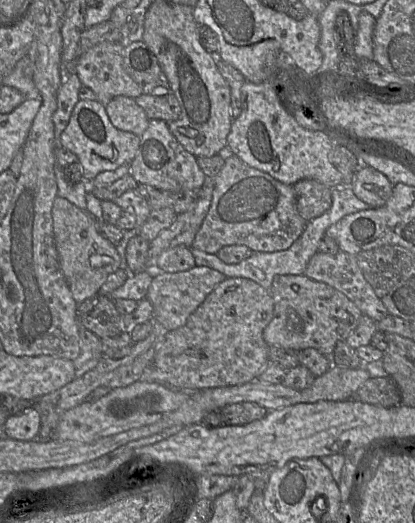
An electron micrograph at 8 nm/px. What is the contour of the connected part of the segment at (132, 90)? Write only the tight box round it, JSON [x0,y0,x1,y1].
[73,42,142,107]

